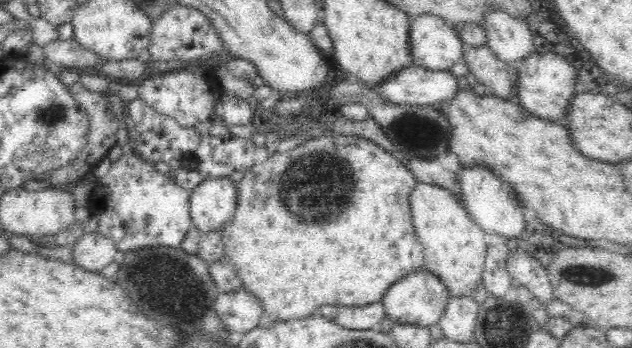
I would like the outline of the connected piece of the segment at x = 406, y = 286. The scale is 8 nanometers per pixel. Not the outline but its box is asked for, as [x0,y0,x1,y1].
[381,269,450,327]

